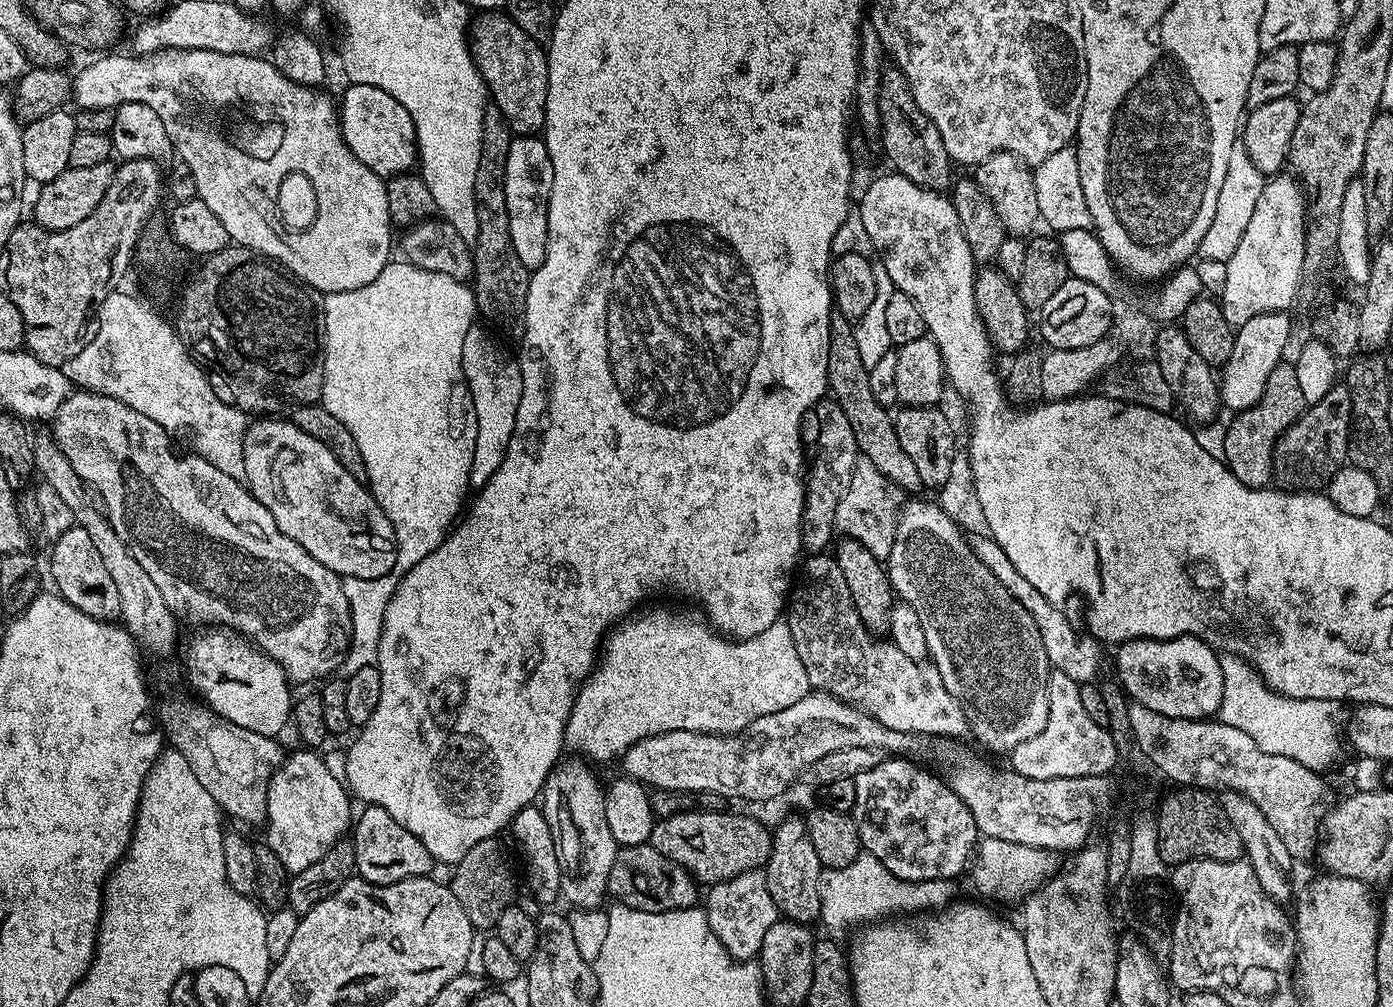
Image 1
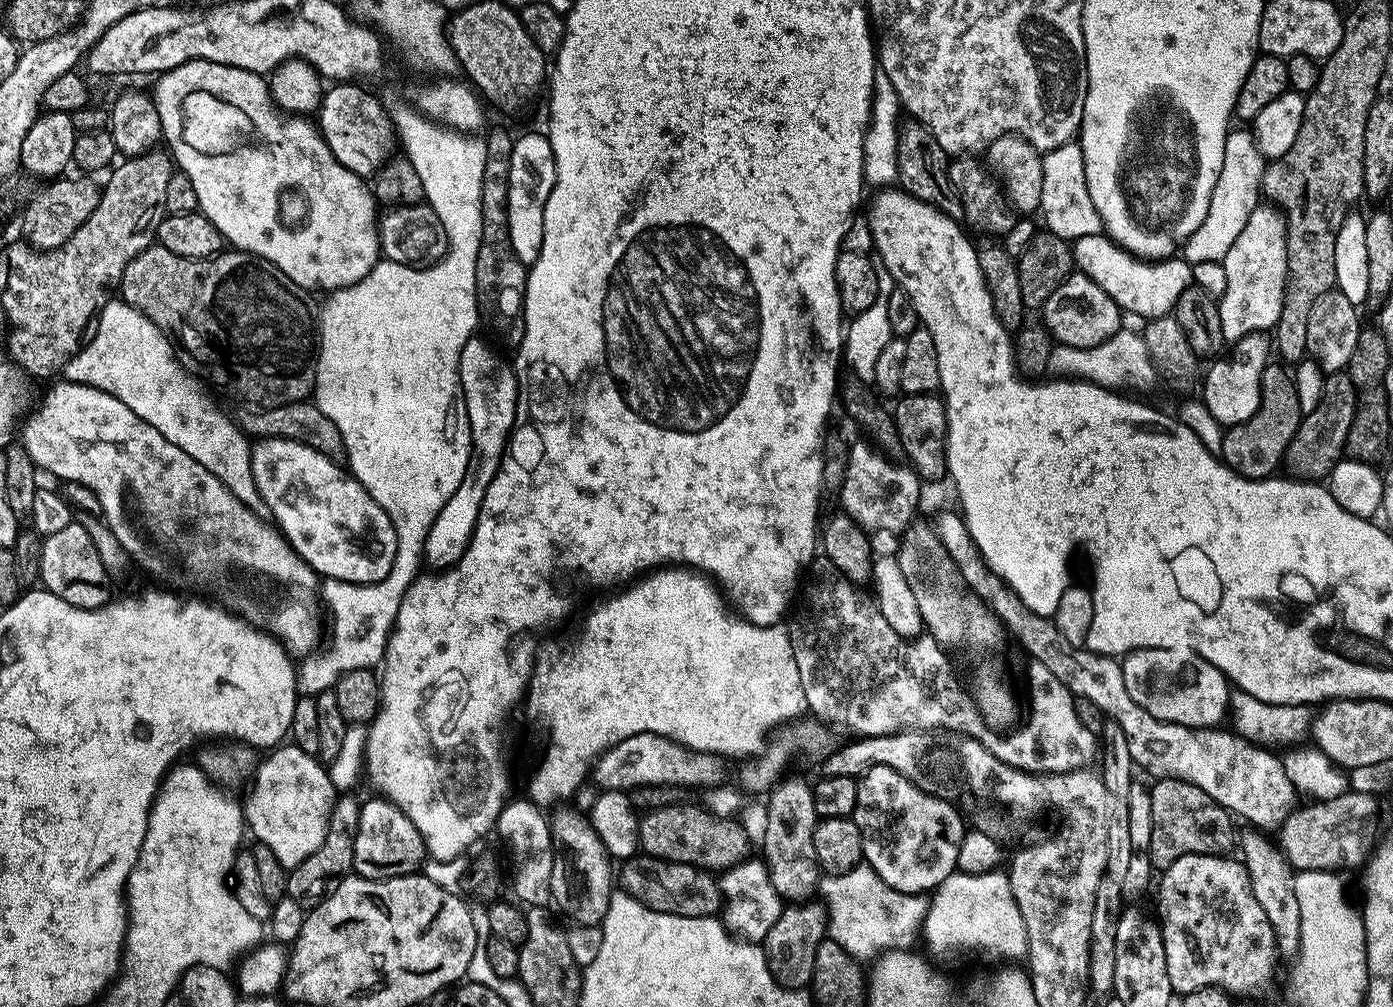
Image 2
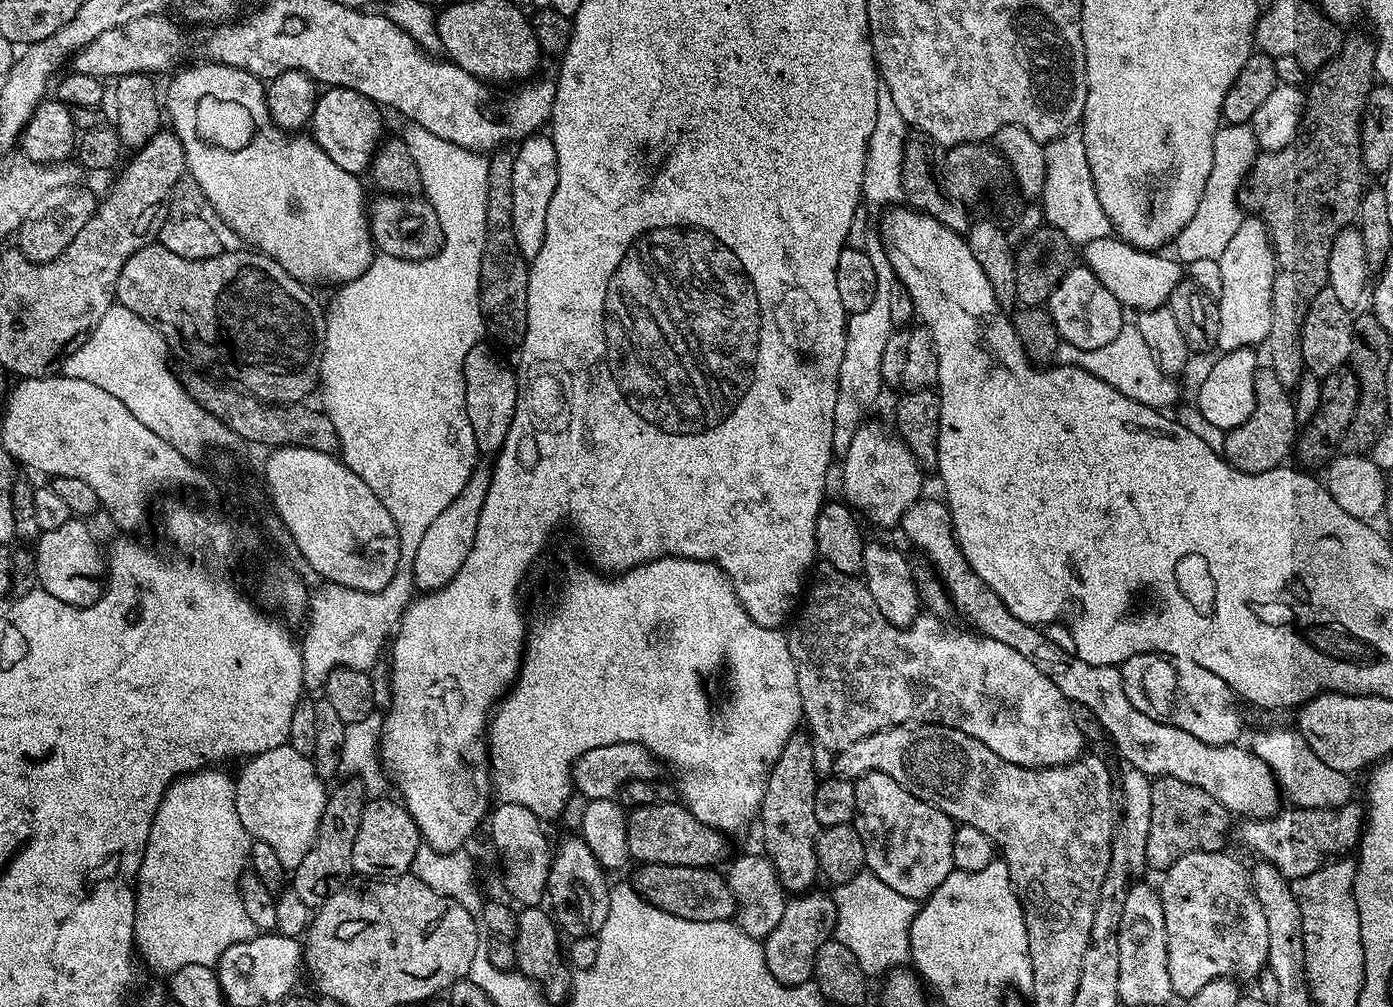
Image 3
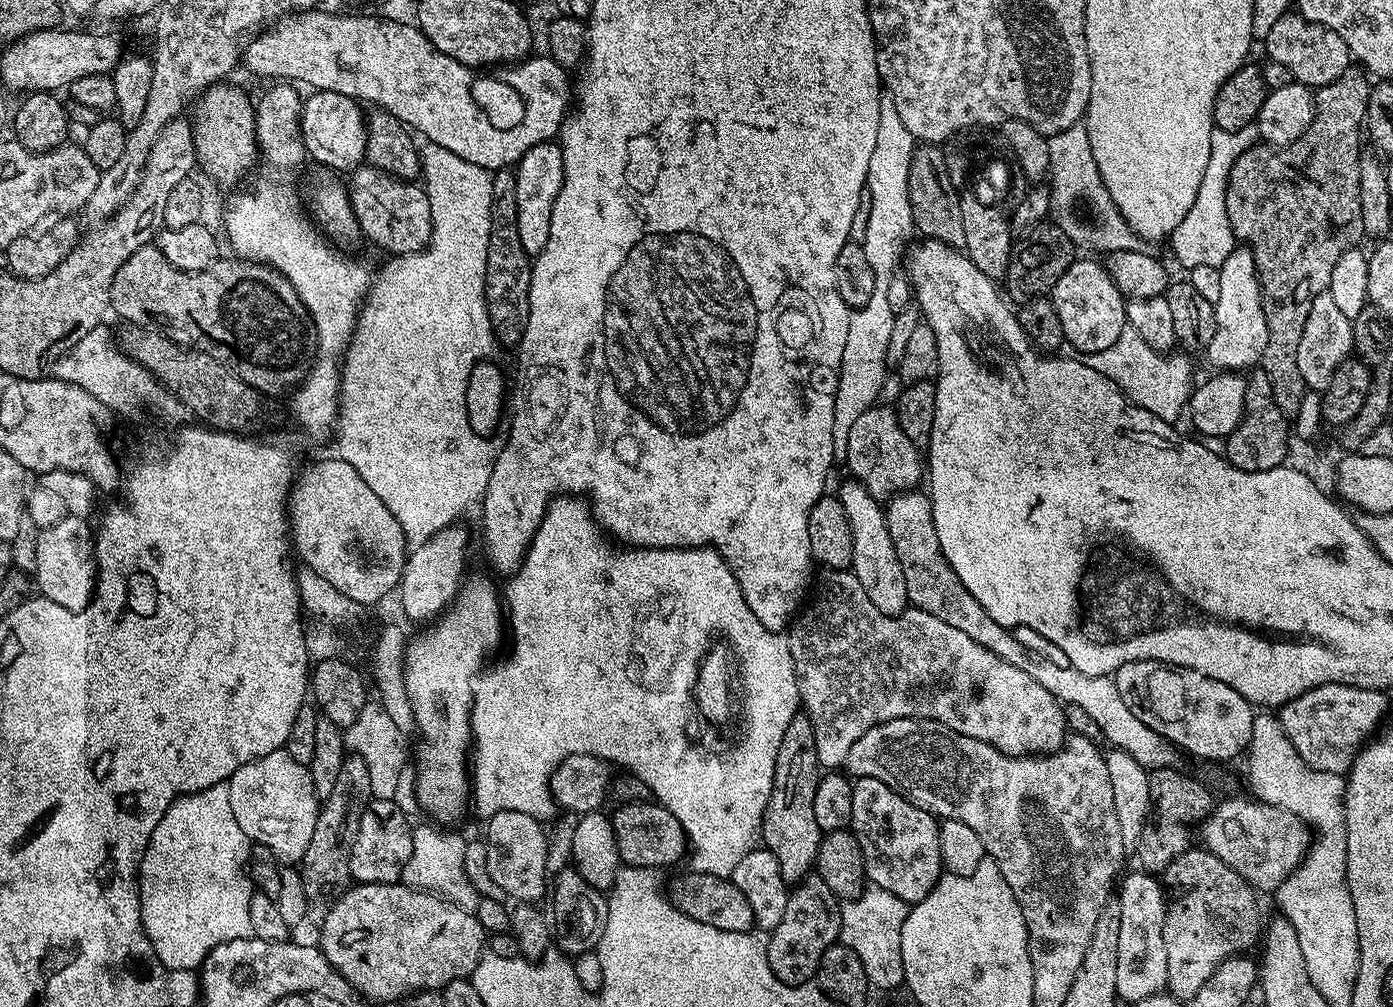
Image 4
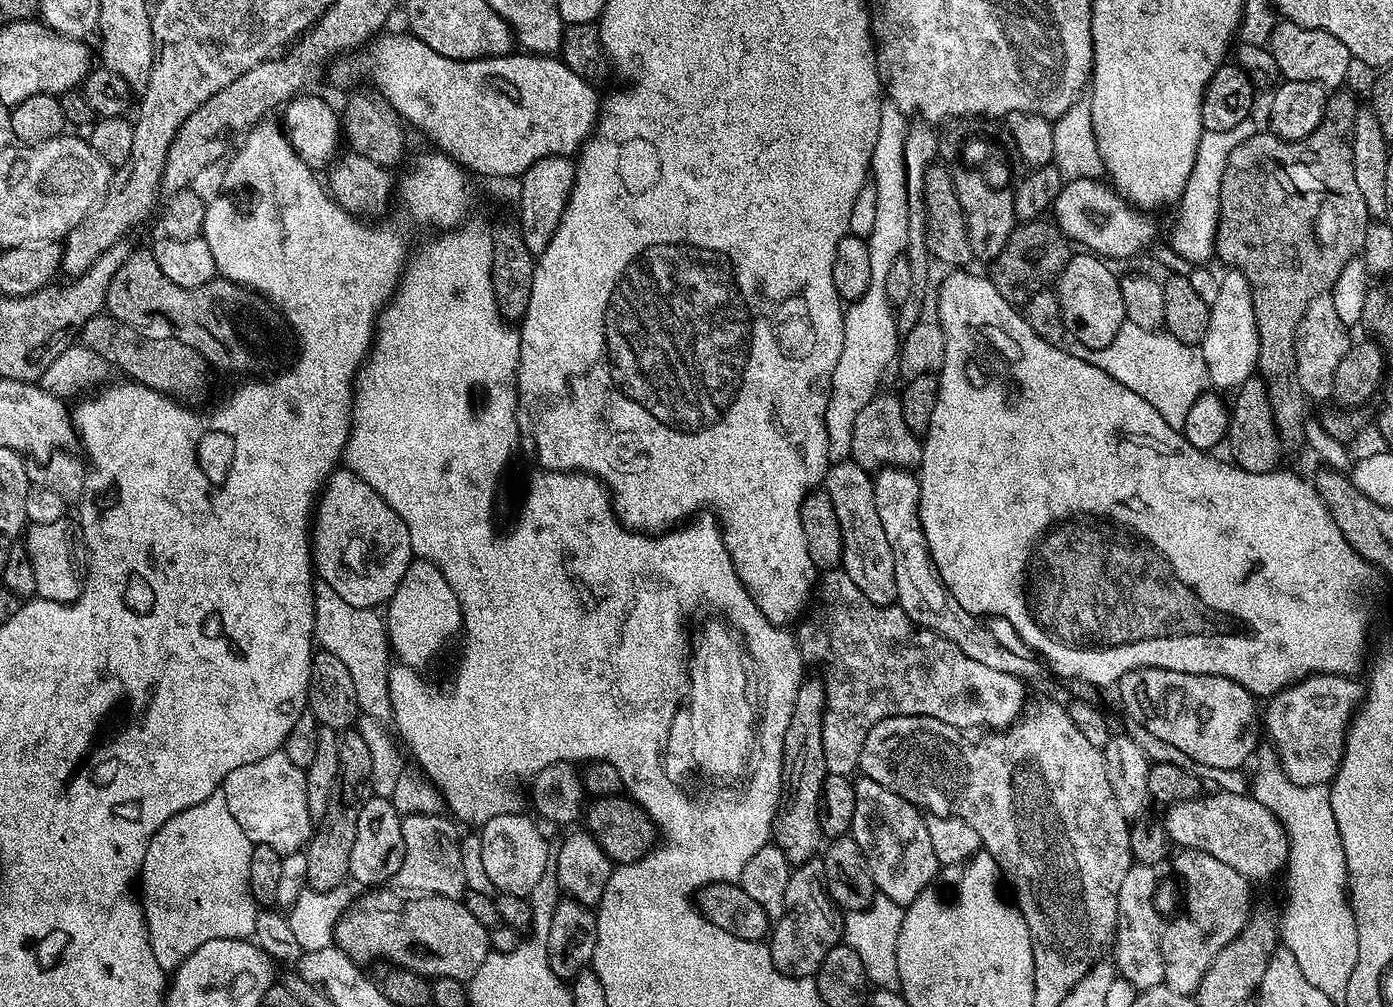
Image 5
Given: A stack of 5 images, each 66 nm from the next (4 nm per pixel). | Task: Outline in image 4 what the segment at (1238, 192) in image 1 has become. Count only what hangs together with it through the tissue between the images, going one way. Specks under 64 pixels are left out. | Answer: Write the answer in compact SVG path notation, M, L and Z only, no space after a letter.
M1254 122L1234 131L1222 130L1217 127L1212 130L1210 157L1206 162L1205 173L1202 174L1198 193L1190 210L1186 212L1186 217L1178 224L1170 237L1172 252L1184 270L1190 270L1198 265L1219 268L1236 247L1229 215L1226 214L1226 182L1229 180L1229 172L1237 158L1258 141L1259 132Z

